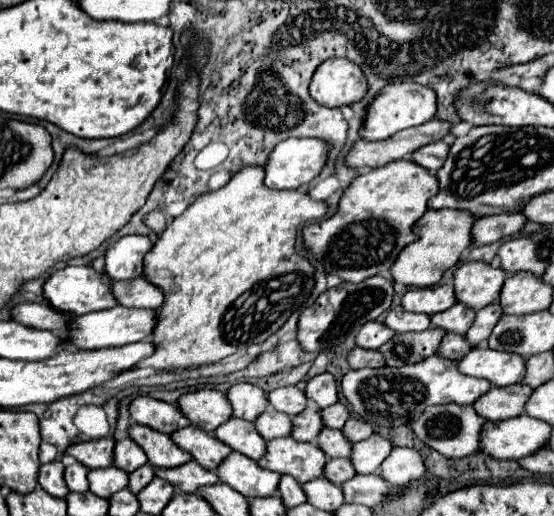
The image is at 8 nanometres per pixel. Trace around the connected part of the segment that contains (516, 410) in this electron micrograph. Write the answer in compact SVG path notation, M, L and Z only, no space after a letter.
M513 384L513 386L491 386L487 394L483 394L473 408L485 420L507 420L523 414L523 408L531 396L533 388L527 384Z

